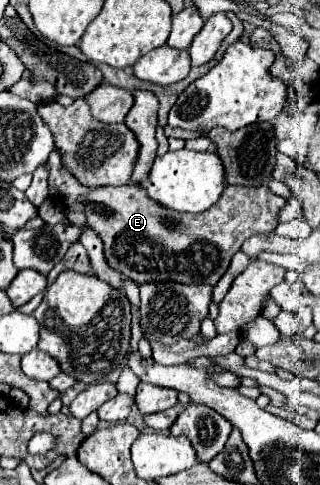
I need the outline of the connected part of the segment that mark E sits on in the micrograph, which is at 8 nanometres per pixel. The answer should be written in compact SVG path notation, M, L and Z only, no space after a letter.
M53 152L47 160L49 166L49 192L59 196L65 206L73 210L81 210L87 216L87 224L97 230L99 238L105 246L105 260L113 270L117 270L127 280L137 282L139 286L145 282L181 282L181 284L209 284L215 286L225 270L233 254L241 248L241 244L253 234L273 232L277 226L277 214L285 206L285 198L273 194L265 184L259 188L245 186L227 186L217 200L217 206L205 210L205 214L177 214L175 210L163 208L153 202L143 186L125 184L121 188L85 188L81 186L61 164L59 152Z

